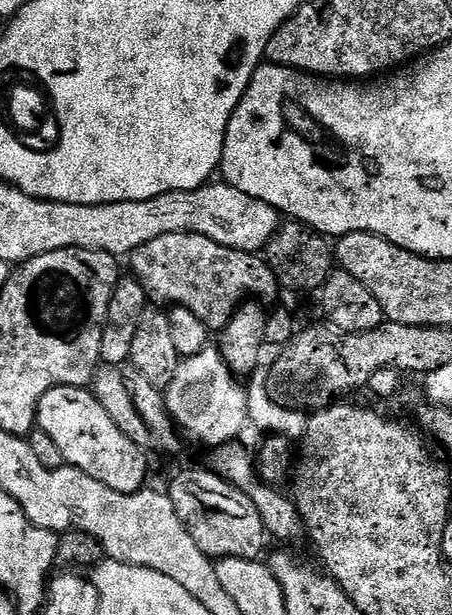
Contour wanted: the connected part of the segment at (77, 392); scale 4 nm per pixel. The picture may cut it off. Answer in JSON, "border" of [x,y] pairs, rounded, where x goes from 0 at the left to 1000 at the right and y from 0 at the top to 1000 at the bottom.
{"border":[[[124,628],[86,650],[82,693],[122,715],[139,748],[162,763],[223,780],[237,793],[274,803],[323,795],[330,751],[323,733],[292,719],[288,707],[263,702],[263,689],[237,676],[204,633],[184,628]]]}

